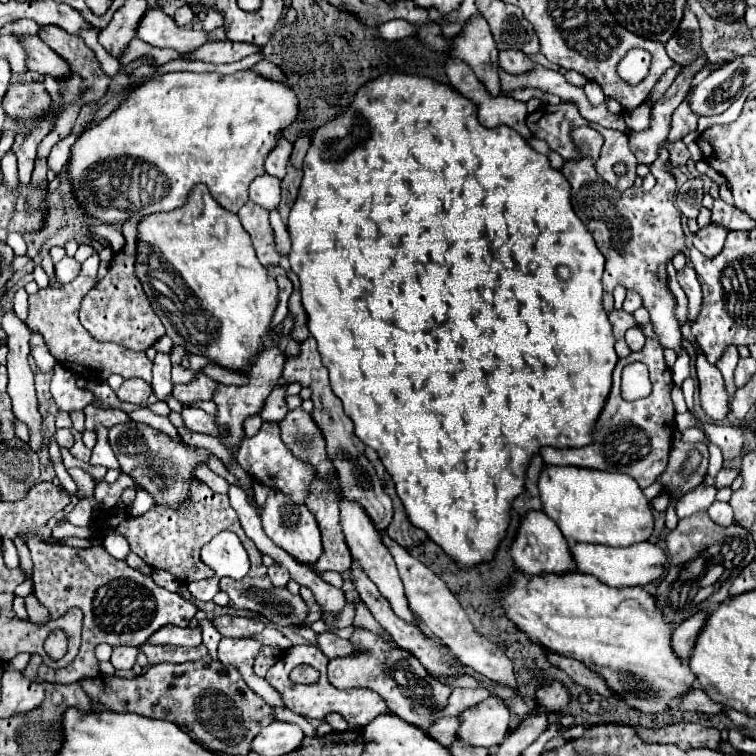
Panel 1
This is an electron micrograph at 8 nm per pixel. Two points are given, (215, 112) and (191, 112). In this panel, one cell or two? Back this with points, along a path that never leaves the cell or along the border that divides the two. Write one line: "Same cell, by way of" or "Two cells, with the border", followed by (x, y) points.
Same cell, by way of (203, 114)

